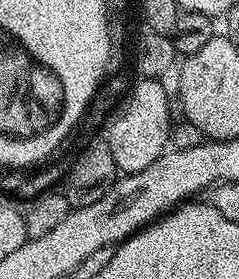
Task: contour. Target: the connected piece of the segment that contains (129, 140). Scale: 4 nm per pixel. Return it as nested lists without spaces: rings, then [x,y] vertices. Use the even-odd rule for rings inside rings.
[[[140,79],[135,82],[132,94],[124,101],[124,106],[116,113],[116,118],[108,125],[108,155],[112,157],[112,164],[120,168],[121,174],[127,175],[146,171],[150,163],[165,153],[169,148],[168,136],[172,134],[174,116],[168,106],[168,93],[161,82],[156,79]]]

